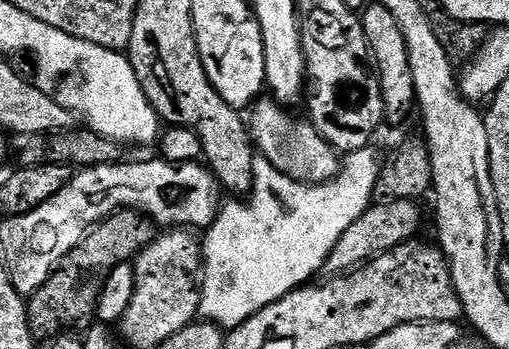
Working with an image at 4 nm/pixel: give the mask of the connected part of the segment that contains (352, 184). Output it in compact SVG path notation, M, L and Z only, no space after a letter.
M368 150L351 153L334 179L324 184L304 184L290 178L279 172L264 155L257 154L248 204L239 204L236 198L232 198L229 204L227 201L215 222L207 229L208 237L203 237L199 315L205 321L231 330L261 312L267 304L278 302L295 288L307 285L315 277L312 275L323 269L334 246L338 246L338 238L342 238L348 227L354 226L354 222L358 222L358 218L362 218L365 210L374 203L382 160L370 153Z

